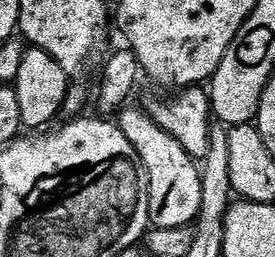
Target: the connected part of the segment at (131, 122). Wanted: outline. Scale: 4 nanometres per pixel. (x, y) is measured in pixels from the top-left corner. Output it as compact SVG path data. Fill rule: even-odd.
M141 110L120 111L119 125L123 136L131 140L131 148L139 156L145 169L147 180L147 196L149 197L149 225L154 230L159 228L192 227L196 223L203 204L203 184L198 163L163 128L155 124L152 115Z

